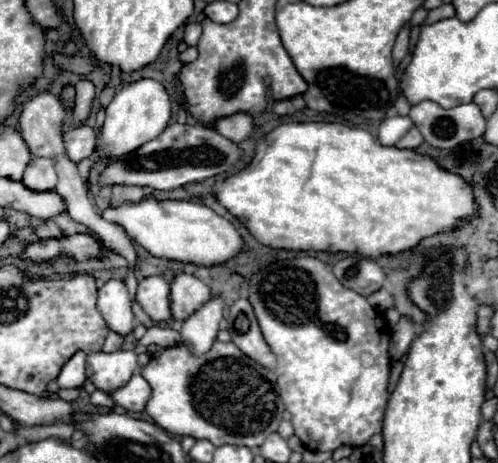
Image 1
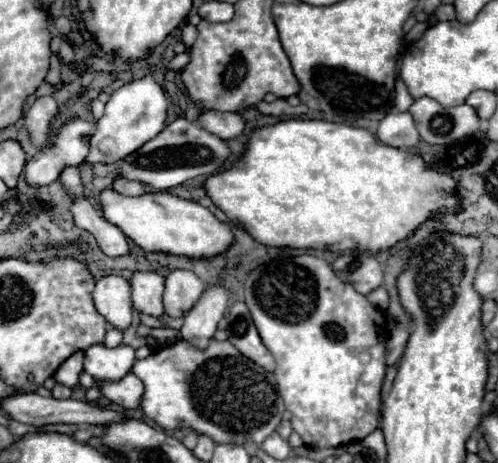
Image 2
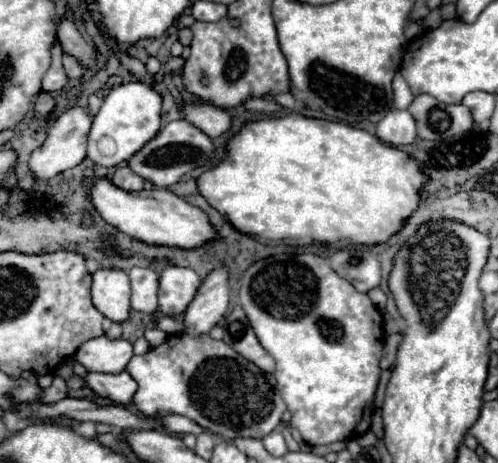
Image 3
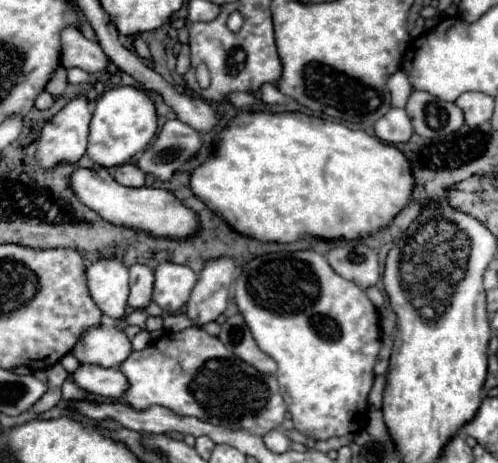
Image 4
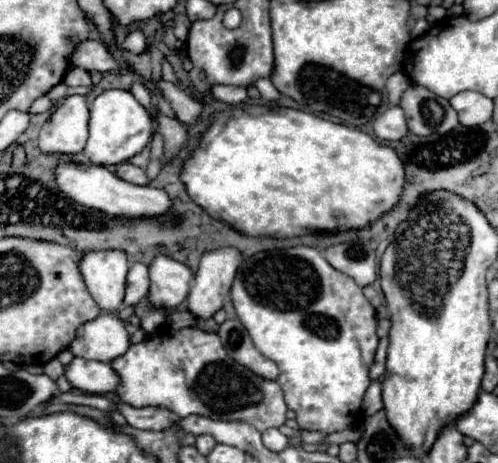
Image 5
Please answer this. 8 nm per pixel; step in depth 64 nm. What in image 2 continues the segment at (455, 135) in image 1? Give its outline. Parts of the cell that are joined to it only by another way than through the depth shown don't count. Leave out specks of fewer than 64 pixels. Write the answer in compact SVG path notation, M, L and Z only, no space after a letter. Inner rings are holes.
M432 98L414 100L408 110L424 142L448 146L480 130L480 118L468 104L444 108Z

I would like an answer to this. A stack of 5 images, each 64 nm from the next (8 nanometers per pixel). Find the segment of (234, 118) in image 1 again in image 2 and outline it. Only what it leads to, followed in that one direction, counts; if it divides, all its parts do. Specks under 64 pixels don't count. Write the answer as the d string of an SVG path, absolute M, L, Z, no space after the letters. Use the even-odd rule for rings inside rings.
M202 112L200 122L206 126L208 132L232 140L238 138L244 132L244 118L240 114L230 114L230 112Z

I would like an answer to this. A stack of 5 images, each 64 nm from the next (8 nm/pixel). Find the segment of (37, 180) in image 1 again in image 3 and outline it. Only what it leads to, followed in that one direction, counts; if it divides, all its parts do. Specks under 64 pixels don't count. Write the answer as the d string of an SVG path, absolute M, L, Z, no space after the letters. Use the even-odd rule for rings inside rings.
M72 108L72 110L64 112L50 128L46 142L38 150L34 150L30 156L28 166L30 166L30 172L34 174L34 178L50 180L56 174L78 166L86 158L86 138L88 138L90 128L92 128L92 118L88 118L88 112L84 108Z

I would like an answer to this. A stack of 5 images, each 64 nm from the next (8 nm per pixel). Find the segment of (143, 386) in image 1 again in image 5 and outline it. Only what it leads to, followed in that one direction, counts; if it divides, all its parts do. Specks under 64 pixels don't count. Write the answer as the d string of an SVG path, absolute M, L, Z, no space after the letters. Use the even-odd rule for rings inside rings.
M74 358L72 364L66 366L66 378L74 388L88 394L114 394L120 384L120 376L110 364L80 358Z

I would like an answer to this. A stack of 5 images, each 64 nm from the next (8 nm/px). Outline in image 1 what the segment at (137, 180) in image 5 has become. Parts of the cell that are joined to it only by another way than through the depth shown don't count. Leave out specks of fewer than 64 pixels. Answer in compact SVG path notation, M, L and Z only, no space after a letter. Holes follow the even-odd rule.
M116 186L112 188L112 200L110 206L118 208L128 202L142 202L144 200L144 190L142 188L128 188L128 186Z

